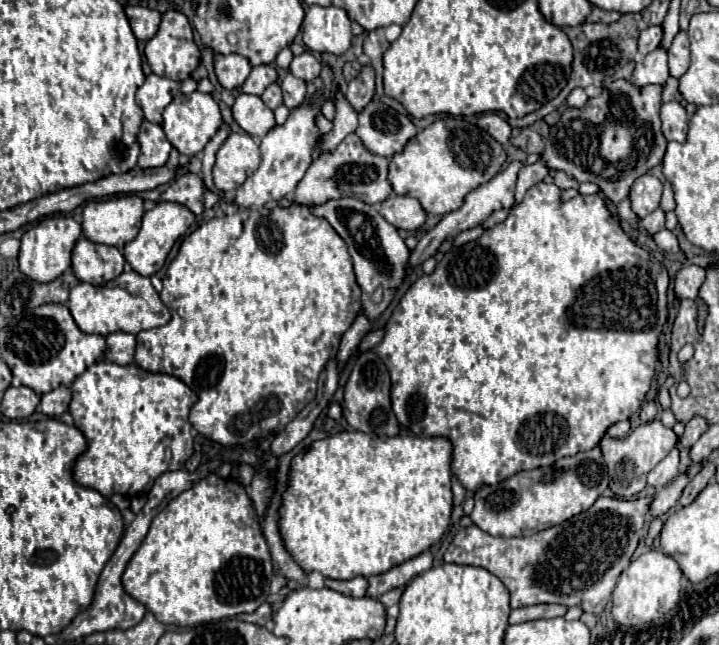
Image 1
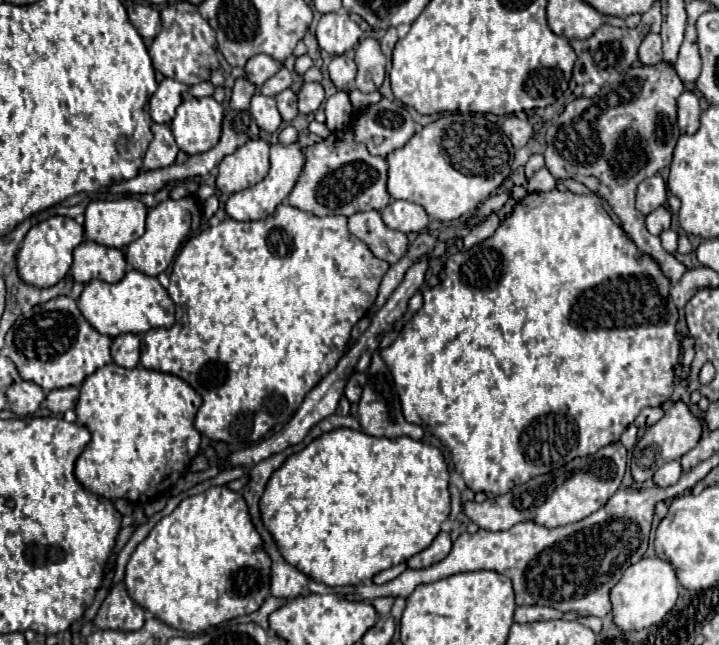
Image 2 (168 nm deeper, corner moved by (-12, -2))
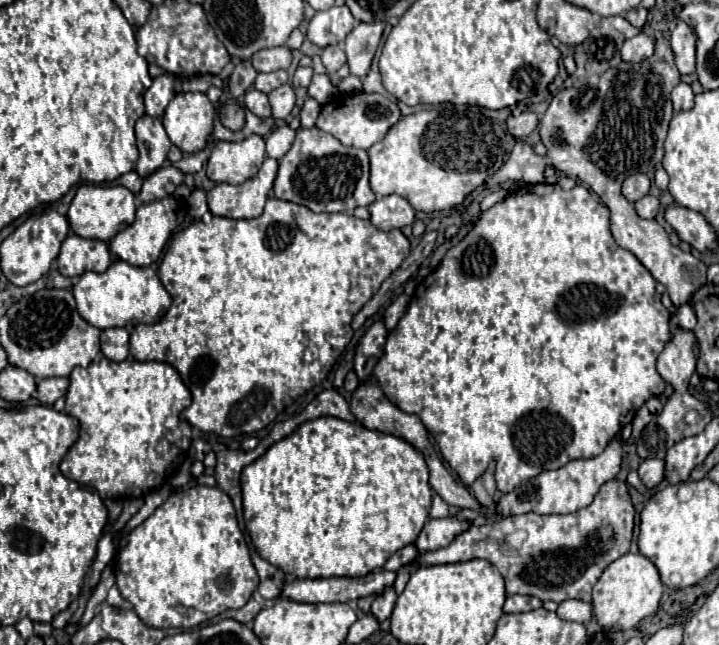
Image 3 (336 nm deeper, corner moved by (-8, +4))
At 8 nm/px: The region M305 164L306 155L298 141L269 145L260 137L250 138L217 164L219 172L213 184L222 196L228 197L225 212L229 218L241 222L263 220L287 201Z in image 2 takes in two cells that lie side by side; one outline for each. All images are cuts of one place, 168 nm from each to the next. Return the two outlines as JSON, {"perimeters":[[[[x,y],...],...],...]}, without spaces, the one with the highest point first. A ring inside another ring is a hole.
{"perimeters":[[[[260,137],[245,141],[217,164],[219,172],[213,179],[214,186],[222,196],[229,196],[258,184],[268,174],[269,151],[270,145]]],[[[298,141],[291,144],[277,143],[270,145],[269,156],[270,168],[263,180],[250,188],[227,196],[225,212],[229,218],[241,222],[263,220],[264,217],[271,215],[280,204],[287,201],[306,164],[304,149]]]]}

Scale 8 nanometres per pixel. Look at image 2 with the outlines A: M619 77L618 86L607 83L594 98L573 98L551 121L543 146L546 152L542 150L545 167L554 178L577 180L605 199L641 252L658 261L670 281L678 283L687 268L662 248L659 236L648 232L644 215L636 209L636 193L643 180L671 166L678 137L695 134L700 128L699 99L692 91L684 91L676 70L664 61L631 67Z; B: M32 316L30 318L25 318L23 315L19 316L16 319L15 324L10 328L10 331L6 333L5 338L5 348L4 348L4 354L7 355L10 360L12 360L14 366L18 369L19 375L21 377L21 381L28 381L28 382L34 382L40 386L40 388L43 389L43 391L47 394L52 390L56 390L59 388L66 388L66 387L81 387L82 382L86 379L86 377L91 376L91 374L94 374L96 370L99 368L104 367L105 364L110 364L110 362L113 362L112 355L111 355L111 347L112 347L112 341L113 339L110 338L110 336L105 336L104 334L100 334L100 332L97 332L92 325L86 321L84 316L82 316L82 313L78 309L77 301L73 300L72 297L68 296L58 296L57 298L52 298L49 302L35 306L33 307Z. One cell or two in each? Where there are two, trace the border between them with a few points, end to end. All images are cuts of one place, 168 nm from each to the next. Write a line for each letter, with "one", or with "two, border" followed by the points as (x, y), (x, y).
A: two, border (684, 91), (676, 101), (676, 123), (681, 133)
B: one

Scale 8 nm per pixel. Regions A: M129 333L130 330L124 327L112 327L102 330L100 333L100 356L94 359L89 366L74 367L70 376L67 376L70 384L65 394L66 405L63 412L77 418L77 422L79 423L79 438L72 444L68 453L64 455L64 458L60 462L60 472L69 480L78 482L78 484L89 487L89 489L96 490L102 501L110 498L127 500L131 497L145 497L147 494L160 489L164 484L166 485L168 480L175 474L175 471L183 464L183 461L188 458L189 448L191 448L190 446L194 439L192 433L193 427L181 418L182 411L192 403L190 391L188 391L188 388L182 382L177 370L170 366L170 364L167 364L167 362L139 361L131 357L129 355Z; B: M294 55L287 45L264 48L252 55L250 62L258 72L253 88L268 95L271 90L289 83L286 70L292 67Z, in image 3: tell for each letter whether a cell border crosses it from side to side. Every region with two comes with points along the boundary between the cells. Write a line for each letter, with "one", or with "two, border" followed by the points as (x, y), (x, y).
A: two, border (100, 355), (102, 354), (114, 361), (122, 361), (129, 356)
B: two, border (285, 70), (275, 69), (258, 73)

